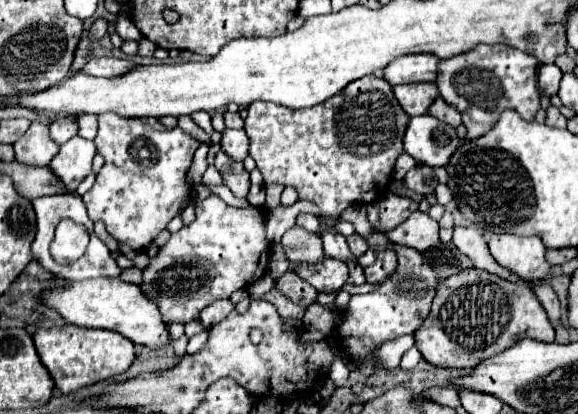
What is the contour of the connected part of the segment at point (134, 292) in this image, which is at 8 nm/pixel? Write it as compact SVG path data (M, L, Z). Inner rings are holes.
M58 279L58 283L58 287L42 295L42 303L58 309L60 315L64 315L66 323L94 329L110 329L124 335L132 343L146 345L150 349L170 345L168 325L164 323L158 305L150 301L138 285L124 283L122 279L92 279L80 283L64 283L64 279Z

